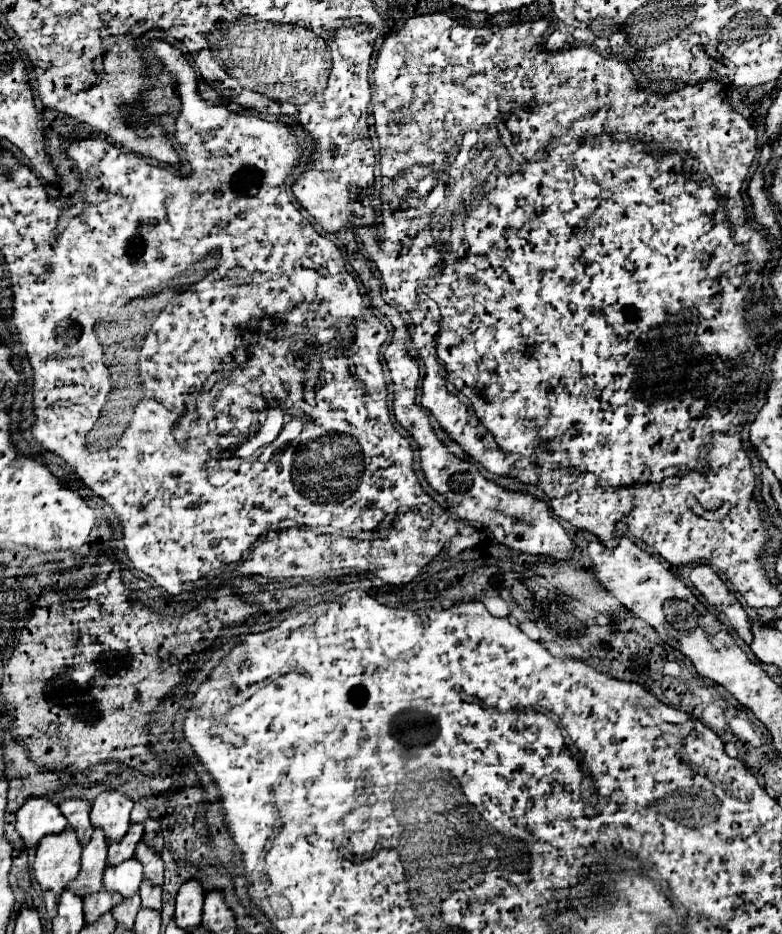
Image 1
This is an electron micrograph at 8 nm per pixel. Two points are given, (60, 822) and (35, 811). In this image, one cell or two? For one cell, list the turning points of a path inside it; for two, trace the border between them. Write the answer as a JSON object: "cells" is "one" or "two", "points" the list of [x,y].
{"cells":"one","points":[[54,825]]}

